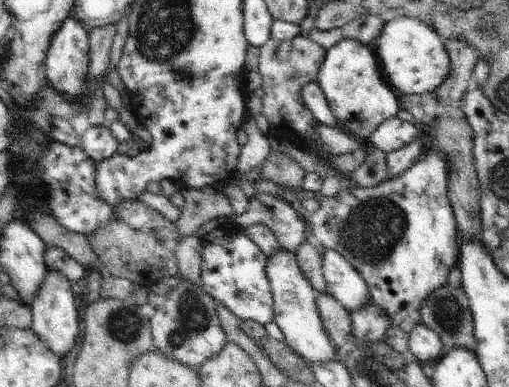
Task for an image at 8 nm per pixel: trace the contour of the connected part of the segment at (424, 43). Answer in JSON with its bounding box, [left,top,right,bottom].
[374,17,450,95]

